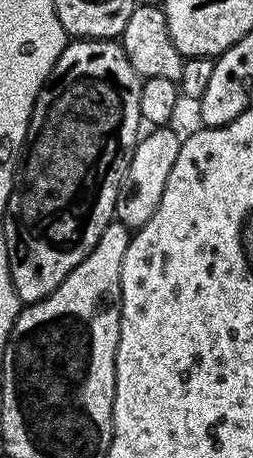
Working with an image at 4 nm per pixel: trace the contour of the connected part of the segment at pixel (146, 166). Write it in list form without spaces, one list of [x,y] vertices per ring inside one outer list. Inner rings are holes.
[[[158,126],[148,132],[150,134],[146,133],[133,149],[133,159],[125,173],[125,184],[117,197],[116,221],[131,232],[140,230],[143,224],[147,224],[147,220],[151,220],[151,216],[155,216],[155,208],[159,208],[159,200],[163,200],[167,176],[171,176],[171,168],[175,168],[175,159],[179,157],[179,148],[183,141],[182,135],[177,135],[169,126]]]

